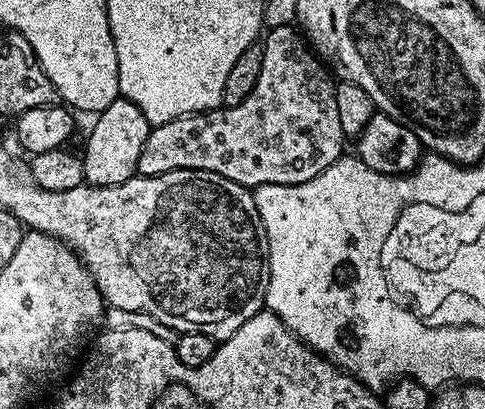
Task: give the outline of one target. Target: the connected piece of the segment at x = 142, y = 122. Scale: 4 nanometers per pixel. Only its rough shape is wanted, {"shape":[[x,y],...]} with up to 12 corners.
{"shape":[[133,102],[98,113],[81,151],[84,181],[136,176],[153,127]]}

